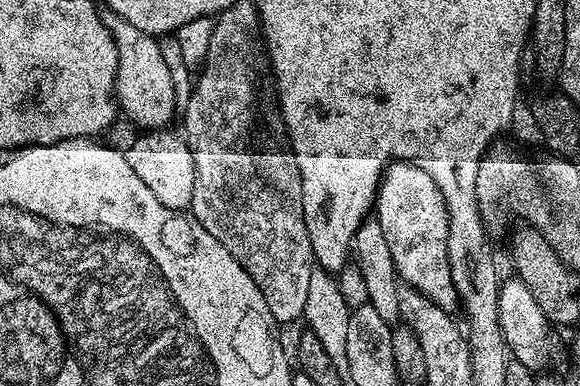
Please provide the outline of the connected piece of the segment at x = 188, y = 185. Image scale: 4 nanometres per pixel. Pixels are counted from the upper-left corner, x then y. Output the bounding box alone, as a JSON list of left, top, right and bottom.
[124,129,195,211]

